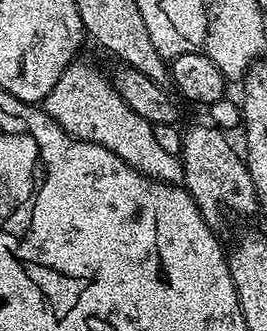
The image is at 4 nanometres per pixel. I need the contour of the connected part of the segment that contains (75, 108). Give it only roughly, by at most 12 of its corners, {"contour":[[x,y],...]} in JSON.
{"contour":[[69,65],[44,112],[153,181],[184,166],[109,78]]}

